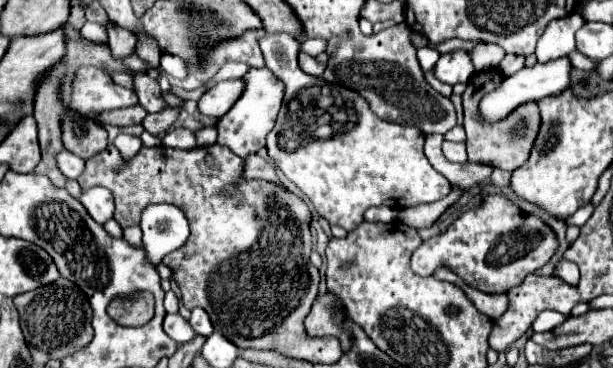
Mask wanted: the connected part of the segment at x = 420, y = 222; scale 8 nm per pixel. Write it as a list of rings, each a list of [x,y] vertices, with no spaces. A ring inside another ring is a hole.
[[[452,187],[452,191],[446,195],[444,201],[436,201],[432,205],[418,205],[418,207],[410,207],[410,209],[400,209],[398,219],[402,223],[408,223],[408,227],[420,229],[420,227],[432,227],[434,221],[452,205],[456,203],[460,197],[460,189]]]

